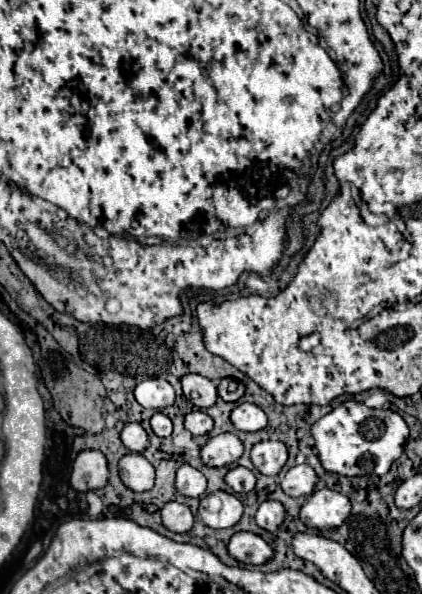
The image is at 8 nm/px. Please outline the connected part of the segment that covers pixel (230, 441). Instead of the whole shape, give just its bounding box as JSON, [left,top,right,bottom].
[202,433,244,467]

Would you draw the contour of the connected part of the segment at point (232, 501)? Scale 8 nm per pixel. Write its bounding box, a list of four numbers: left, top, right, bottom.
[198,491,242,529]

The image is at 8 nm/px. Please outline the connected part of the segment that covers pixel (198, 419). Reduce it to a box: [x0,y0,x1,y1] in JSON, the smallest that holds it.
[184,411,212,435]

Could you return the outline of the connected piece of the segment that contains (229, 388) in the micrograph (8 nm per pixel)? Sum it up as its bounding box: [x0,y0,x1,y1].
[218,379,246,401]

